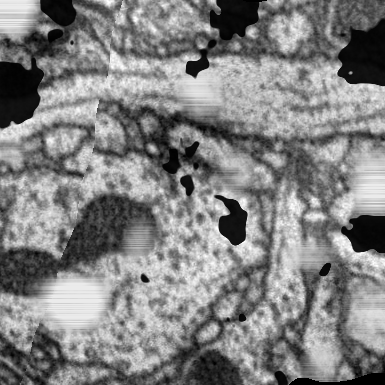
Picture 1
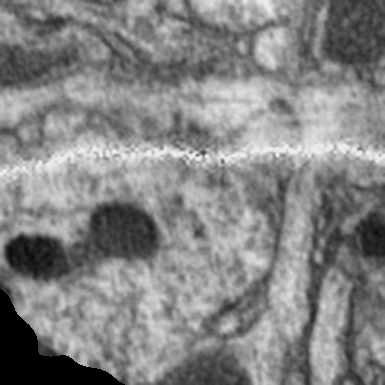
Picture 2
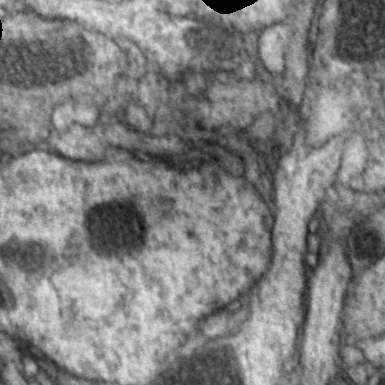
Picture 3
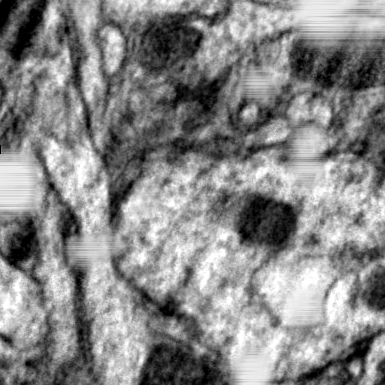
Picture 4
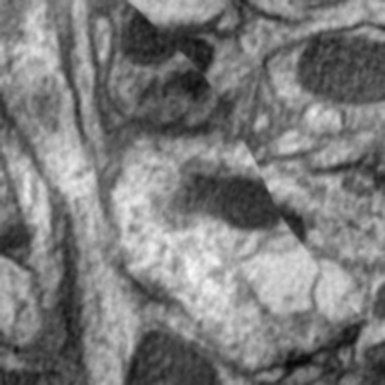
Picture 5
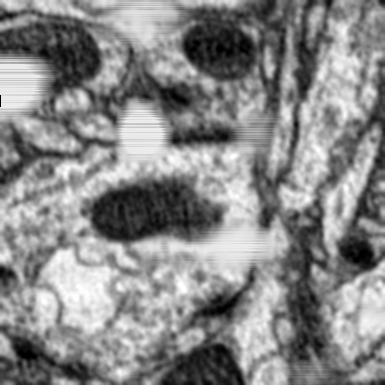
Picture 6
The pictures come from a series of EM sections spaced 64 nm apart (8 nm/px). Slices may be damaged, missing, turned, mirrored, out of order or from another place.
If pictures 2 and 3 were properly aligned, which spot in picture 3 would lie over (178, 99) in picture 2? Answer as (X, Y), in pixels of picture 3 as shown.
(186, 98)

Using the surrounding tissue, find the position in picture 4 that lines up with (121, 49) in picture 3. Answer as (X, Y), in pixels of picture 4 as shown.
(263, 49)

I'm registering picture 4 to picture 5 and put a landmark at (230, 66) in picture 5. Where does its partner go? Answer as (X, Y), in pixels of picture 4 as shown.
(219, 53)

